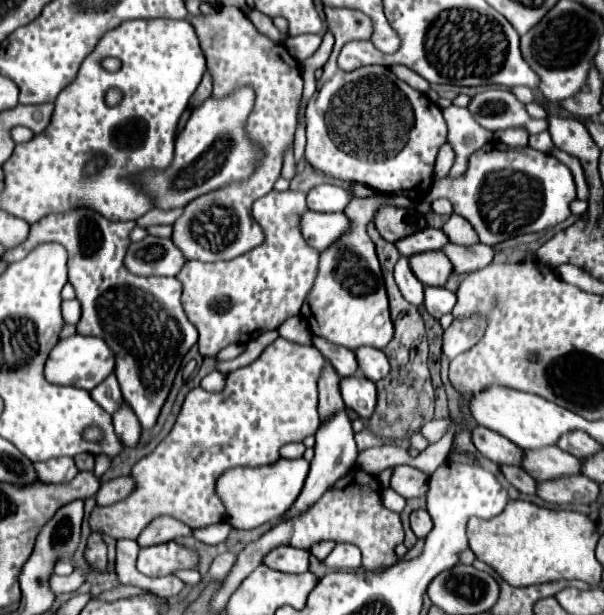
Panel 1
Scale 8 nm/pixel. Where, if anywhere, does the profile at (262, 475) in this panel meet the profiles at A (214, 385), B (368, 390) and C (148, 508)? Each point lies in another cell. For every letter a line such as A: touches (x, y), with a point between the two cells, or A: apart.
A: apart
B: apart
C: touches (231, 469)

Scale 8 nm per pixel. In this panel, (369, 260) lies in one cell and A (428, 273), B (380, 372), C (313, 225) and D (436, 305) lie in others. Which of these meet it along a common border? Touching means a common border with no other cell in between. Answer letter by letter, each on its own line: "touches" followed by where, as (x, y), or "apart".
A: apart
B: touches (369, 346)
C: touches (342, 234)
D: apart

